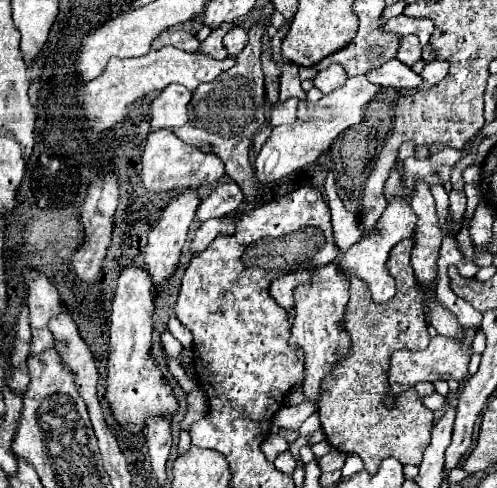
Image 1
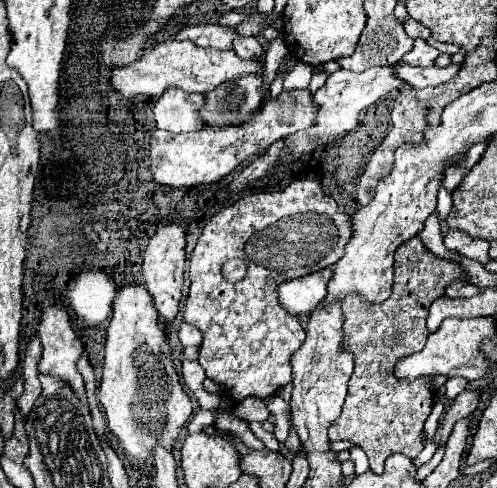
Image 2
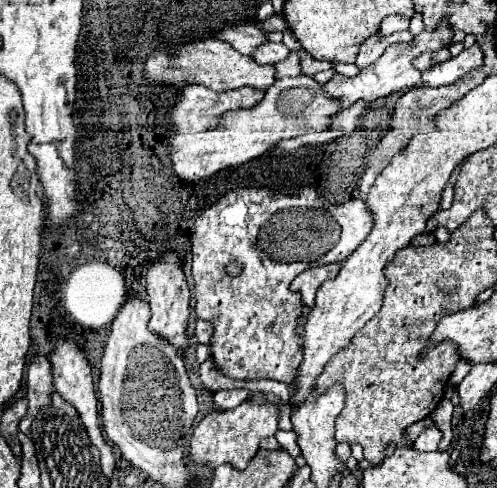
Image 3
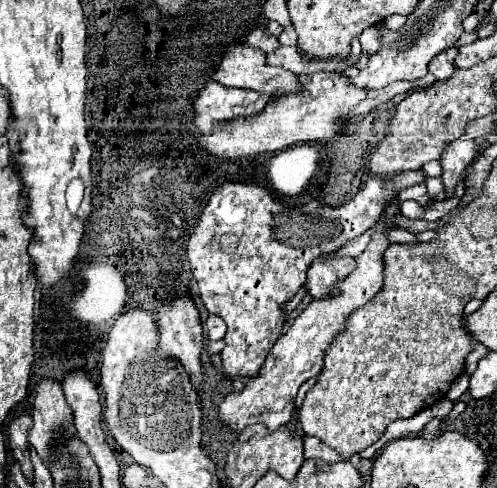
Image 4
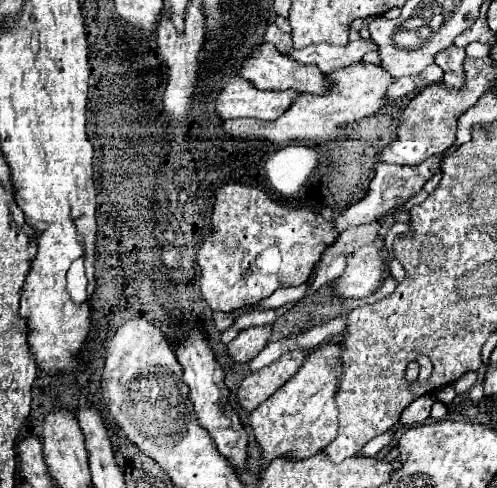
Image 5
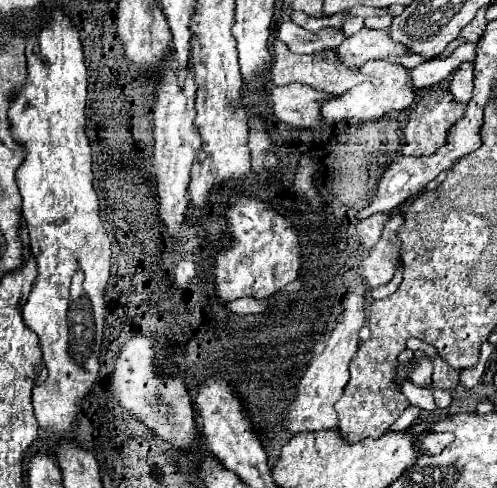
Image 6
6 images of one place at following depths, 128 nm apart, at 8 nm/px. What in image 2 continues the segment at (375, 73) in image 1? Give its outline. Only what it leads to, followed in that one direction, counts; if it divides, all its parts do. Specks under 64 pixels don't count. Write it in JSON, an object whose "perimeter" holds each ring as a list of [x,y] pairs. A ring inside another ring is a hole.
{"perimeter":[[[400,60],[394,66],[396,76],[410,84],[412,88],[426,88],[426,86],[438,86],[442,82],[452,80],[460,70],[460,64],[448,64],[446,68],[436,68],[436,66],[428,66],[428,68],[414,68],[410,64],[406,64],[404,60]]]}

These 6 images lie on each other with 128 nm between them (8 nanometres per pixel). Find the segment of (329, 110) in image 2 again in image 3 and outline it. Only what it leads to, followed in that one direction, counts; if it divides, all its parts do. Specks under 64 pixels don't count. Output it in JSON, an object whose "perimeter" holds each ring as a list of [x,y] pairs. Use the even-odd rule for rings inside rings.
{"perimeter":[[[442,24],[440,28],[436,28],[436,30],[432,30],[432,32],[424,30],[422,34],[418,34],[418,36],[414,38],[412,44],[394,44],[392,48],[388,48],[388,50],[384,52],[384,56],[382,56],[376,64],[372,64],[372,66],[360,70],[360,72],[358,72],[356,76],[352,76],[352,78],[334,74],[326,84],[322,84],[322,92],[324,92],[324,96],[328,96],[328,98],[336,98],[336,100],[340,102],[338,112],[342,112],[342,110],[354,106],[358,100],[372,102],[372,100],[376,100],[376,98],[384,98],[384,96],[388,96],[388,94],[392,94],[392,92],[398,92],[398,90],[404,90],[404,88],[422,86],[422,74],[420,74],[420,70],[416,70],[416,68],[412,66],[412,58],[416,58],[416,56],[422,54],[422,52],[430,52],[430,50],[444,48],[444,44],[452,40],[452,36],[454,36],[454,32],[448,28],[448,24]]]}

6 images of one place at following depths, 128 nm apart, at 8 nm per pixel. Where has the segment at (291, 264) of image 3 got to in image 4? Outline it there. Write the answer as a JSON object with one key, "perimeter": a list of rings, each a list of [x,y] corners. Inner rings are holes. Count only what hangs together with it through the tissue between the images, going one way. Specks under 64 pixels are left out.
{"perimeter":[[[422,170],[370,178],[352,200],[348,200],[338,208],[320,204],[318,200],[298,206],[286,206],[274,200],[272,194],[262,186],[232,184],[232,182],[222,184],[206,204],[200,222],[188,240],[186,252],[188,252],[192,276],[198,282],[200,298],[208,314],[216,314],[226,322],[226,334],[224,334],[226,346],[220,352],[224,372],[230,376],[248,376],[248,378],[256,376],[256,372],[260,372],[260,368],[264,366],[264,360],[272,350],[272,344],[280,338],[282,328],[286,324],[288,316],[282,310],[282,306],[288,300],[292,300],[292,296],[304,286],[306,270],[310,262],[324,254],[338,252],[342,246],[346,246],[348,242],[370,230],[382,216],[386,204],[390,204],[388,196],[394,196],[400,190],[418,184],[422,180],[424,180]]]}

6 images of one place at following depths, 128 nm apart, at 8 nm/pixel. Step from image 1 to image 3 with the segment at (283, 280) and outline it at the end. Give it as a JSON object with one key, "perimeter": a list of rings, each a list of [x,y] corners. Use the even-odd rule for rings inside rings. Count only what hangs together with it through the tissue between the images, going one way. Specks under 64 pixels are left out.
{"perimeter":[[[326,264],[326,266],[316,266],[310,268],[306,272],[302,272],[290,286],[292,292],[298,292],[302,296],[302,302],[308,308],[314,308],[314,298],[316,298],[316,290],[320,288],[320,284],[328,278],[336,278],[340,270],[340,264]]]}

